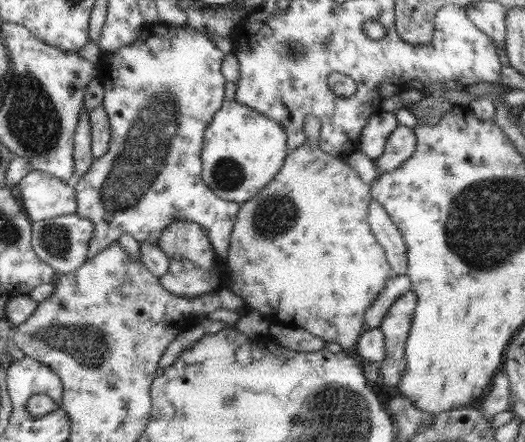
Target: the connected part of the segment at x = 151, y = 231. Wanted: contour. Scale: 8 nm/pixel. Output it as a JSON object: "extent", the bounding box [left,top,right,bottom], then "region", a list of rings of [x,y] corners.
{"extent":[74,22,239,260],"region":[[[161,22],[147,24],[132,44],[114,52],[102,52],[97,66],[98,78],[104,87],[102,104],[110,118],[112,138],[106,154],[93,159],[90,169],[74,184],[76,214],[91,220],[94,225],[88,243],[89,258],[117,243],[123,235],[158,247],[158,238],[166,230],[166,225],[175,220],[189,220],[204,228],[215,255],[226,260],[239,203],[224,200],[208,188],[202,181],[201,160],[206,128],[224,102],[226,80],[221,71],[224,57],[211,39],[188,23],[178,27]]]}

